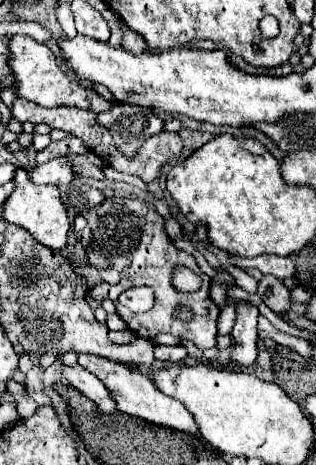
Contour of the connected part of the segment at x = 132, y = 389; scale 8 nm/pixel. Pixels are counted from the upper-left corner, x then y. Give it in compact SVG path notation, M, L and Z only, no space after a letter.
M81 355L79 357L79 365L85 367L87 371L91 371L93 375L97 375L105 385L107 389L113 393L115 401L117 401L117 409L127 413L127 415L133 415L133 417L139 417L151 425L159 425L159 427L167 427L167 429L173 429L173 431L181 431L181 433L187 433L187 435L193 435L195 439L203 441L203 437L199 437L199 429L195 425L195 419L191 417L191 413L187 413L185 405L175 401L173 397L167 397L165 393L161 393L155 383L149 381L149 377L141 371L133 371L121 363L115 363L115 361L107 361L103 357L97 357L97 355Z

